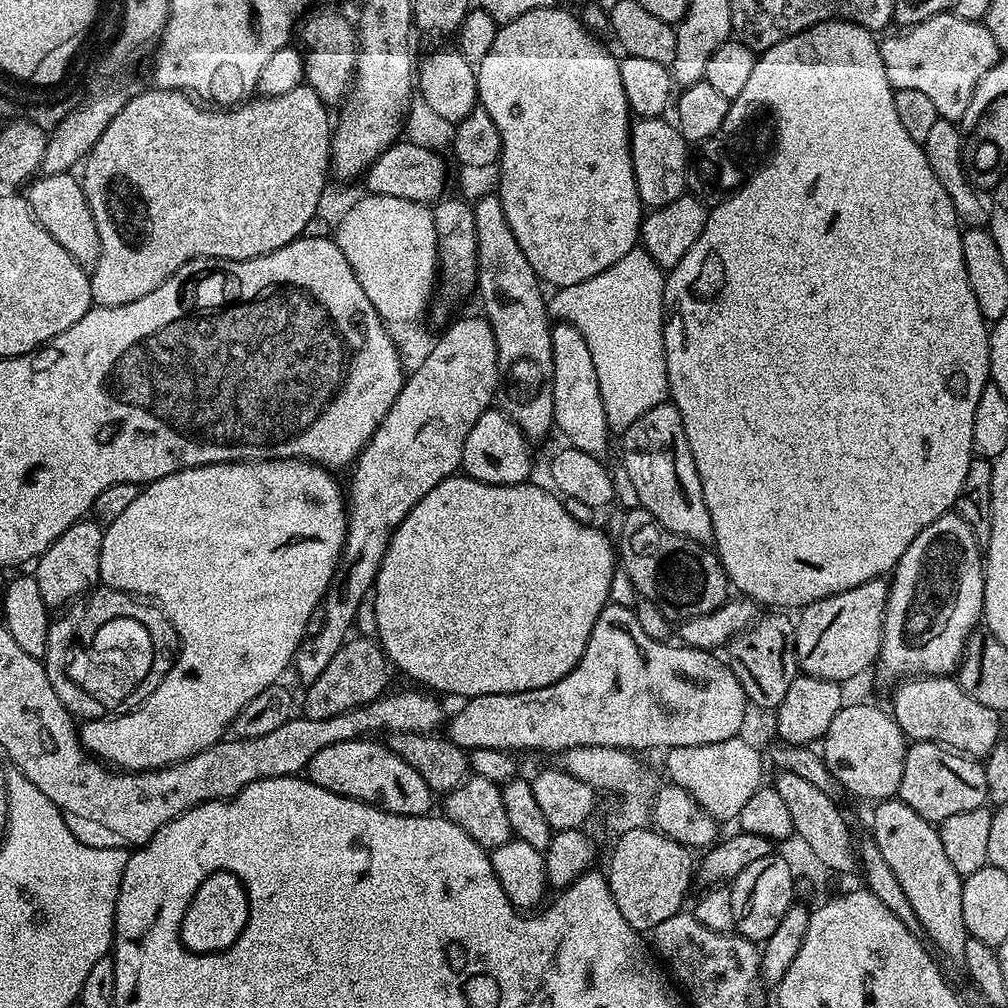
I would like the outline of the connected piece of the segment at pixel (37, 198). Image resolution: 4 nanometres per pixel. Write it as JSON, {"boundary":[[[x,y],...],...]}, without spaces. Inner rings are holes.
{"boundary":[[[72,172],[62,174],[37,175],[27,185],[26,199],[28,205],[34,210],[36,220],[46,231],[86,270],[96,267],[100,257],[100,239],[98,226],[94,222],[94,214],[86,202],[84,185],[79,179],[75,180]],[[28,191],[28,192],[27,192]]]}

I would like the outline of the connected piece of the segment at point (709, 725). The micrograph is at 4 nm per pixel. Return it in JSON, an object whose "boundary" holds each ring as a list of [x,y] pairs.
{"boundary":[[[609,602],[602,614],[598,614],[590,642],[586,642],[586,650],[570,674],[538,690],[507,694],[491,692],[465,699],[452,724],[460,728],[461,741],[473,736],[476,742],[484,742],[487,736],[501,736],[505,749],[529,748],[532,752],[555,754],[562,754],[574,746],[667,750],[739,737],[749,703],[731,667],[711,651],[672,643],[650,638],[650,634],[642,631],[642,625],[632,608]]]}

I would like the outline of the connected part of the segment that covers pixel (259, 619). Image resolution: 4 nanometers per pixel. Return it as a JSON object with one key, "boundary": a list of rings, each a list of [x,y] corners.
{"boundary":[[[299,458],[295,460],[234,460],[231,464],[203,464],[197,468],[187,468],[181,472],[175,472],[169,476],[163,476],[157,480],[153,480],[151,484],[141,487],[138,498],[134,498],[134,503],[128,507],[123,514],[114,521],[113,524],[104,528],[104,537],[102,538],[102,550],[100,551],[100,578],[107,587],[116,588],[119,592],[127,592],[137,598],[151,598],[162,609],[164,615],[172,620],[179,636],[179,651],[176,654],[176,661],[173,663],[172,669],[164,678],[161,685],[135,710],[125,711],[125,716],[116,716],[113,720],[109,718],[89,719],[87,723],[79,729],[80,743],[93,757],[99,758],[101,761],[107,762],[109,765],[117,764],[117,769],[126,772],[151,772],[157,768],[164,768],[167,764],[177,764],[179,760],[188,760],[194,754],[198,754],[202,750],[206,750],[210,746],[214,746],[219,740],[225,739],[226,733],[231,729],[234,718],[238,718],[238,714],[242,710],[242,706],[246,706],[246,702],[250,702],[250,698],[255,698],[257,694],[262,694],[262,690],[266,690],[266,686],[277,683],[281,679],[280,675],[284,671],[289,671],[290,665],[293,663],[298,646],[306,639],[304,631],[306,630],[306,622],[309,621],[316,607],[322,604],[326,590],[332,581],[332,575],[336,569],[336,564],[340,560],[340,552],[344,549],[344,539],[348,533],[348,510],[346,507],[346,492],[340,484],[332,476],[333,473],[327,467],[321,466],[316,462],[309,462]]]}

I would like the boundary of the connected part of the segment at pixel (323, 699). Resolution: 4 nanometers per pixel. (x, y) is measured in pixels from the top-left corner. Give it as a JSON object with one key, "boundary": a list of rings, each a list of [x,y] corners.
{"boundary":[[[353,635],[344,641],[342,650],[334,654],[330,666],[326,666],[326,670],[322,670],[322,674],[318,674],[318,678],[307,685],[303,715],[309,720],[334,718],[334,714],[342,714],[346,710],[374,702],[389,691],[388,668],[390,661],[375,639]]]}

